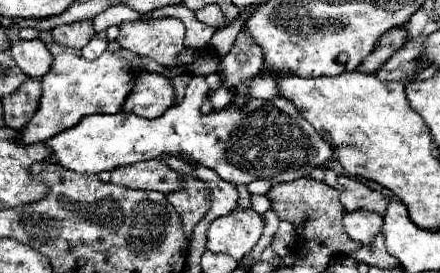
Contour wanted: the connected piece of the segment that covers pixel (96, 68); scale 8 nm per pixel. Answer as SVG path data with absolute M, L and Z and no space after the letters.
M118 51L118 53L102 53L98 59L88 61L74 53L62 53L54 57L54 63L50 71L42 77L42 97L36 113L32 115L30 123L26 123L20 129L18 143L32 145L32 143L44 143L46 139L62 133L68 127L74 127L78 119L94 113L118 113L126 95L130 93L134 79L132 69L138 57L130 51Z

